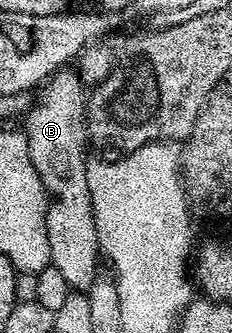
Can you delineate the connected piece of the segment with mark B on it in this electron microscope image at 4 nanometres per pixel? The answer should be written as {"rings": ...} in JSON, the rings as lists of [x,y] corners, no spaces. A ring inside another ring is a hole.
{"rings":[[[66,66],[53,73],[37,94],[35,103],[24,117],[23,131],[31,162],[45,191],[50,195],[45,219],[49,259],[51,267],[59,270],[63,278],[67,278],[70,289],[85,290],[99,275],[97,231],[91,190],[87,186],[87,155],[85,156],[87,88],[81,83],[81,73]]]}

